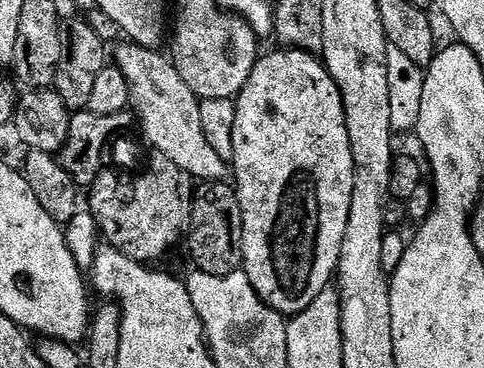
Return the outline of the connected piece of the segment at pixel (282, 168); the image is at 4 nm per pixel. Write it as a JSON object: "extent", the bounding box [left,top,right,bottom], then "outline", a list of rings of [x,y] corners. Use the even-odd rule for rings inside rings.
{"extent":[231,54,353,320],"outline":[[[273,54],[269,59],[258,61],[254,66],[251,76],[247,80],[247,84],[243,87],[240,94],[235,99],[235,105],[237,111],[235,112],[235,124],[233,125],[233,157],[231,159],[231,165],[233,165],[233,182],[237,185],[237,210],[241,213],[241,228],[239,224],[239,258],[243,263],[245,262],[245,278],[249,281],[249,286],[255,293],[261,297],[261,302],[265,306],[270,306],[277,314],[286,314],[286,319],[292,320],[298,314],[308,311],[313,301],[324,292],[325,289],[330,289],[331,283],[334,281],[337,273],[337,265],[339,264],[339,256],[341,255],[341,245],[343,244],[343,236],[347,232],[347,220],[349,219],[351,212],[351,192],[353,191],[353,157],[351,156],[349,137],[347,136],[345,128],[345,113],[341,108],[340,95],[337,93],[336,87],[329,81],[324,65],[320,61],[317,62],[304,62],[304,57],[293,56],[297,58],[288,58],[285,54]]]}

